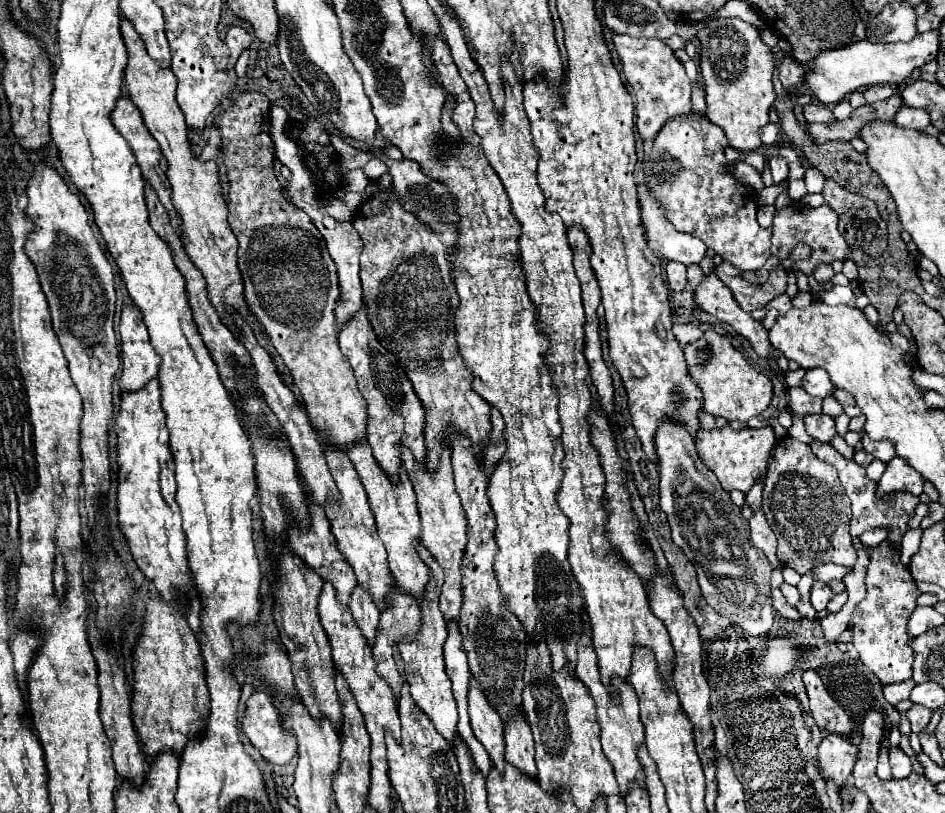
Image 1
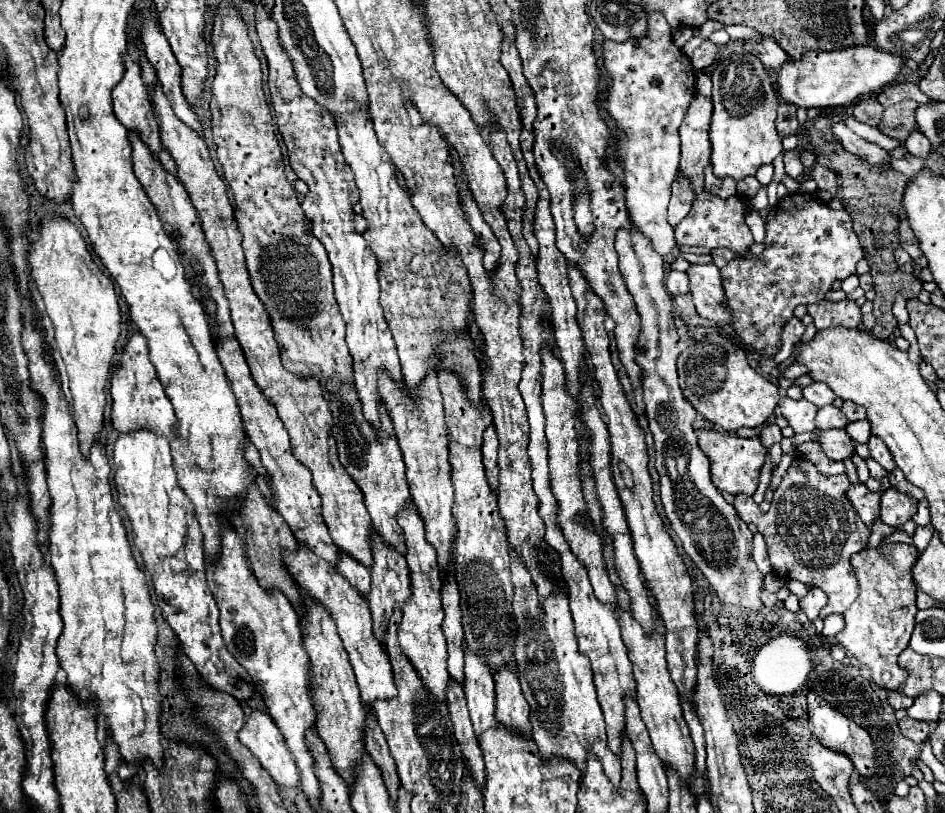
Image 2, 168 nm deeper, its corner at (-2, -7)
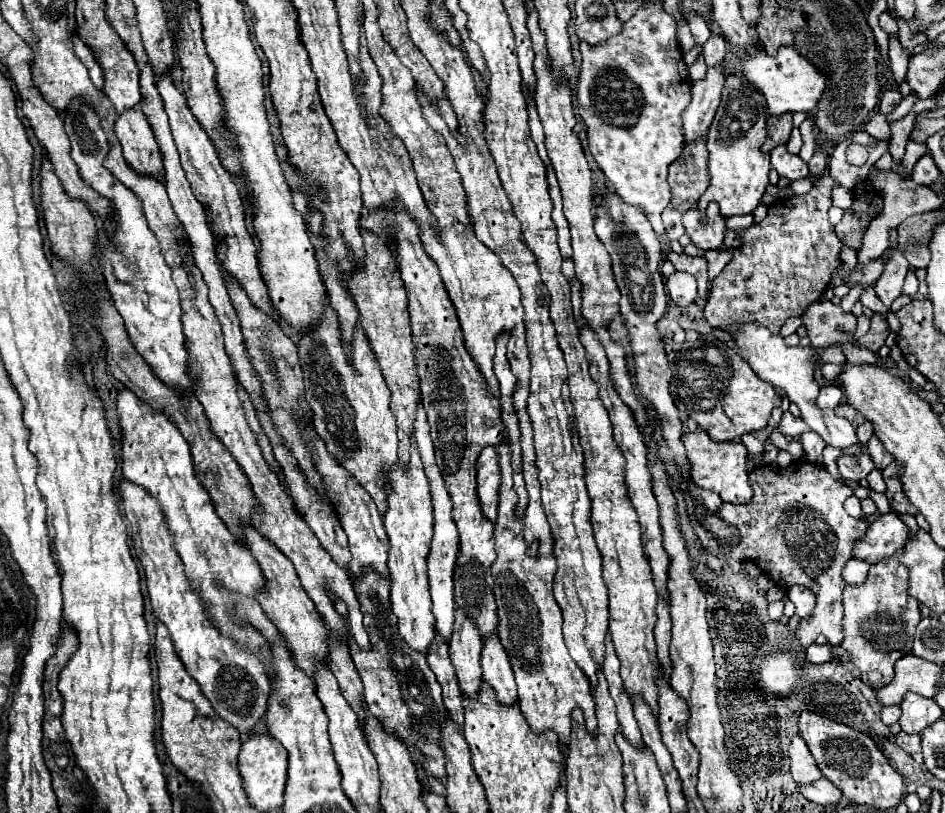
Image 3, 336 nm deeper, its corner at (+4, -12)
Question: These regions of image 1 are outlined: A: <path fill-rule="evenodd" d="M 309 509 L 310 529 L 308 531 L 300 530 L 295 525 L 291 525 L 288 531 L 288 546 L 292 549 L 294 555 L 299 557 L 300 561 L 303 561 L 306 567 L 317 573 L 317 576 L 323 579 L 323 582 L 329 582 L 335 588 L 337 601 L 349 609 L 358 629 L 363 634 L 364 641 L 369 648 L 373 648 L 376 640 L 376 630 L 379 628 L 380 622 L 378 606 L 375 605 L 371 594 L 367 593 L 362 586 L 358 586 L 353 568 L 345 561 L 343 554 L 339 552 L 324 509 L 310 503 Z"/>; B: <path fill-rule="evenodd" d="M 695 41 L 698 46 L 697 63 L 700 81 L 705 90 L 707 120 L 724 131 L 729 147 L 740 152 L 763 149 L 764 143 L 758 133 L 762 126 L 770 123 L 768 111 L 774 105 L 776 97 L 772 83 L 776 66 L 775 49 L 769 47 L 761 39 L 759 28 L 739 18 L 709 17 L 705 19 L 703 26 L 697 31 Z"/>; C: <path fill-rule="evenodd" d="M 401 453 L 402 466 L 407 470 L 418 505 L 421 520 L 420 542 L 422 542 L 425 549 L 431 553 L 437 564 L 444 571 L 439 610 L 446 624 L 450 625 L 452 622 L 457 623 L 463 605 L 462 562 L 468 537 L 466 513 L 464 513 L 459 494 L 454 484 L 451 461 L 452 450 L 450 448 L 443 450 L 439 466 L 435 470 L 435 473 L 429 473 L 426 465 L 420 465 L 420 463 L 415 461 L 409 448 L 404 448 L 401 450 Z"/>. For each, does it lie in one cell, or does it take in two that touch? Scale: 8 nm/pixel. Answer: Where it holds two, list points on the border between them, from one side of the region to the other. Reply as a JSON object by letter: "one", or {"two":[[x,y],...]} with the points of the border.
{"A":{"two":[[357,586],[351,591],[350,599],[347,602],[348,608]]},"B":"one","C":"one"}

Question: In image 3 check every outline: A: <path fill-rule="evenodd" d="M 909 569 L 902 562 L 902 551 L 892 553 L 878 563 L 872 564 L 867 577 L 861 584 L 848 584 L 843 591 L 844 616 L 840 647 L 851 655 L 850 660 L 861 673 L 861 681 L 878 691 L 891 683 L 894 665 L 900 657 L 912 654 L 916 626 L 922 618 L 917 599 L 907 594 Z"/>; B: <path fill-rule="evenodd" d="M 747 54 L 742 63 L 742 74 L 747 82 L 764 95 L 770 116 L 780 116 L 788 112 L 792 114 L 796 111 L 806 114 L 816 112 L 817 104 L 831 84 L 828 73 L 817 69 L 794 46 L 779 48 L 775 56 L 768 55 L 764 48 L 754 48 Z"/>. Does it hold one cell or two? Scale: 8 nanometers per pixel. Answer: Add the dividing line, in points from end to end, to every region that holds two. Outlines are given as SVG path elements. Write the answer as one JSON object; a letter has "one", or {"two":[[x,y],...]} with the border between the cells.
{"A":"one","B":"one"}

